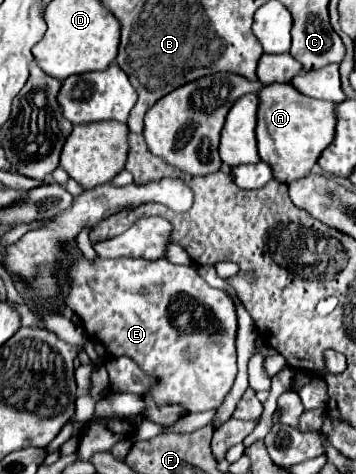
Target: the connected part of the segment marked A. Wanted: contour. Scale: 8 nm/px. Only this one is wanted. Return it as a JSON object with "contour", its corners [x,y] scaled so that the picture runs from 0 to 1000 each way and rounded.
{"contour":[[[817,175],[750,179],[733,188],[728,209],[722,306],[733,340],[750,340],[750,348],[761,348],[767,373],[789,386],[817,386],[857,373],[890,344],[907,314],[941,293],[941,217],[868,209]]]}

